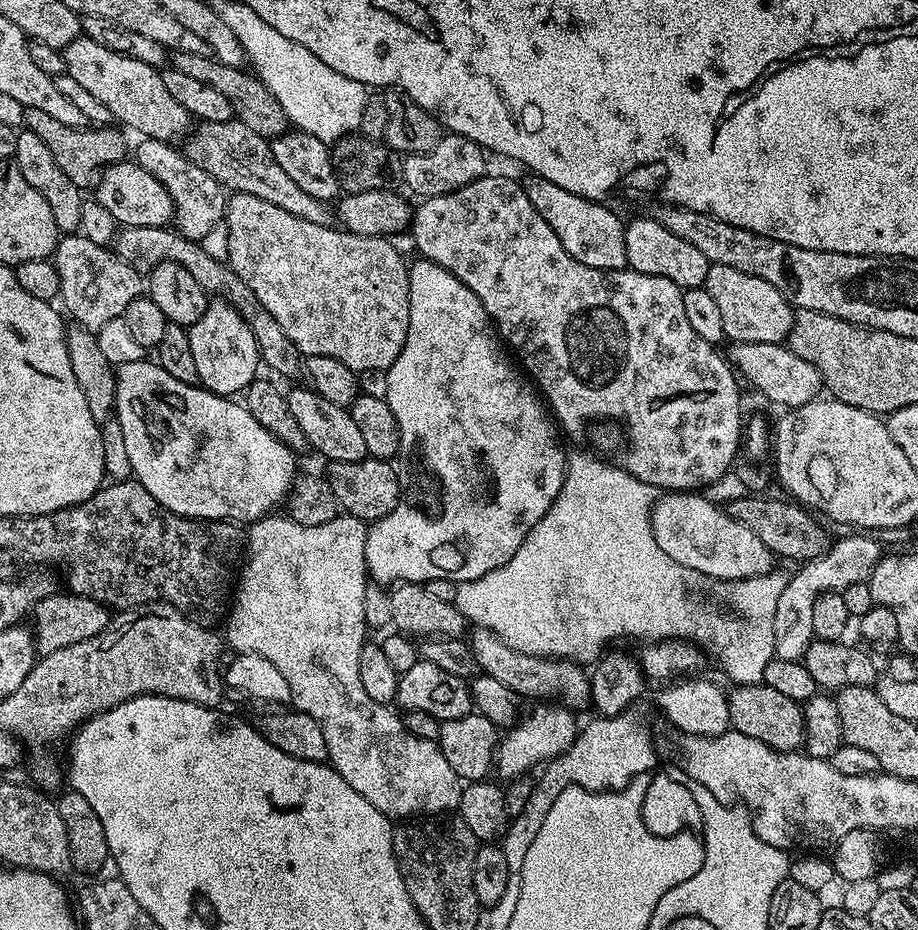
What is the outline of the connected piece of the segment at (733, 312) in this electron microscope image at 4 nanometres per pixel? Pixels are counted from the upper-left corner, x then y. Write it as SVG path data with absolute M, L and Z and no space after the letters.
M709 264L703 288L710 298L714 298L718 311L722 313L722 330L732 344L784 344L787 341L792 329L794 309L781 292L770 286L770 282L762 282L762 278L754 278L754 274L734 270L734 266Z

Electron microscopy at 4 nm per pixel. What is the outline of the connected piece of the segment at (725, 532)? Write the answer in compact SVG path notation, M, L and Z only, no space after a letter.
M665 491L660 501L653 503L650 508L650 519L652 522L652 533L658 542L659 548L665 554L670 554L674 562L678 562L689 573L701 572L704 576L710 576L719 582L731 582L734 580L745 580L755 576L764 576L765 573L773 571L774 557L771 552L755 536L749 528L742 526L742 522L734 522L730 514L723 507L720 508L712 500L707 500L707 495L696 492L669 492Z

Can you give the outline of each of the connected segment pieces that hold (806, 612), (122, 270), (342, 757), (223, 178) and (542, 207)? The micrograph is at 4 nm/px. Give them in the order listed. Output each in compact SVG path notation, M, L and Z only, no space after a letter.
M848 534L852 536L844 536L840 541L833 543L818 558L803 561L799 565L800 568L796 573L791 573L786 582L786 590L782 590L781 596L778 598L778 606L774 609L774 638L776 639L775 659L778 660L799 660L803 661L804 652L812 645L814 635L812 632L813 613L815 600L824 592L843 593L844 588L852 588L855 584L860 584L864 579L871 577L875 573L878 565L882 560L882 551L880 552L880 544L876 540L871 540L868 534Z
M79 234L61 235L59 242L56 244L54 253L54 263L58 270L60 278L60 295L59 303L64 303L63 311L67 313L75 323L81 324L83 328L97 329L106 326L106 322L124 315L126 306L134 302L145 291L146 280L142 275L141 269L127 264L122 257L116 255L111 247L103 248L95 242L90 242L90 238Z
M269 514L247 525L246 559L239 569L230 611L226 617L226 625L228 624L227 647L232 648L236 653L262 654L262 658L270 658L270 662L274 662L274 666L278 666L282 678L286 678L286 683L290 685L291 707L297 712L310 714L310 718L314 718L314 722L318 722L318 726L322 726L322 734L326 737L326 750L328 751L327 763L342 778L346 778L346 782L350 782L350 786L354 786L354 790L358 790L358 794L362 794L362 798L366 798L366 802L370 802L370 806L374 806L383 816L389 818L432 818L437 814L448 814L459 809L462 781L458 774L454 774L450 762L446 762L446 754L442 754L439 743L410 734L406 730L403 719L389 705L374 702L374 698L370 698L370 694L366 694L366 689L362 686L362 677L358 671L358 658L362 658L362 646L366 643L364 631L368 628L368 612L364 609L364 599L368 596L368 584L370 585L366 566L368 533L365 521L356 516L338 514L326 525L326 530L317 530L314 526L302 526L287 515L276 515L278 514Z
M233 118L226 122L197 123L187 140L188 145L183 145L182 148L184 155L190 162L194 162L194 166L206 170L206 174L224 185L229 193L254 194L254 198L274 202L278 210L286 210L286 214L294 214L294 218L314 222L318 226L333 223L333 209L323 200L310 198L310 194L306 194L306 190L298 187L284 173L282 166L278 166L269 137L254 134L254 130L250 130L250 126L240 120Z
M535 174L527 178L529 180L523 181L526 198L530 198L534 210L538 210L542 218L546 218L550 230L558 234L558 242L566 246L566 254L570 254L570 258L578 258L582 266L594 266L598 270L618 270L628 267L624 233L626 224L608 209L607 203L570 194L570 190L562 190L562 186L554 186L554 182Z

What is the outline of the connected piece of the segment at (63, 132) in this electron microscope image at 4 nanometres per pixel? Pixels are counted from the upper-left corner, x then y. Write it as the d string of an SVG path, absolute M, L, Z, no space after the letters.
M26 108L24 109L23 127L29 132L38 134L38 138L42 138L42 143L50 149L54 162L58 162L58 166L66 174L66 178L70 178L70 182L77 184L81 190L91 189L99 180L104 169L112 164L119 164L126 156L123 136L125 133L116 126L75 128L65 126L63 122L50 118L50 114L46 114L43 110Z

